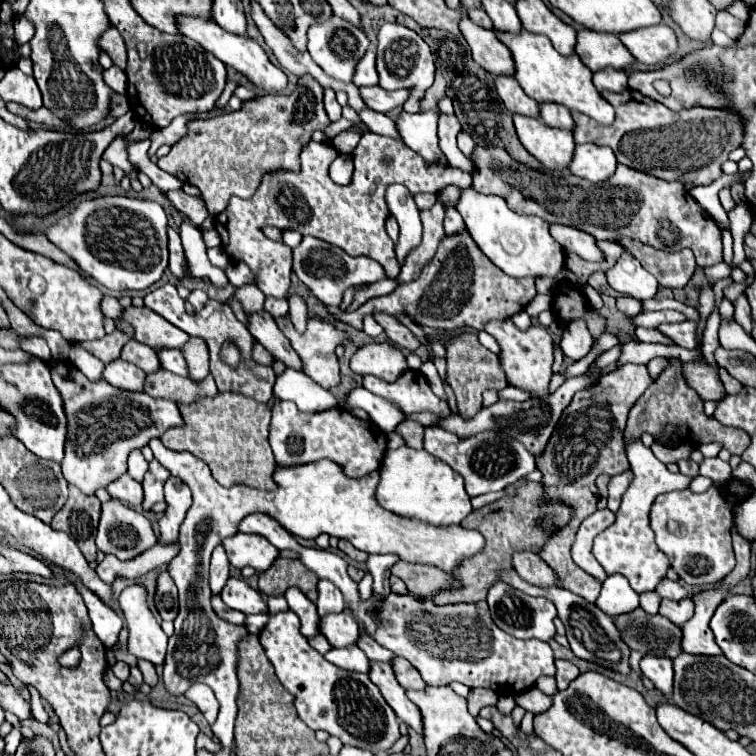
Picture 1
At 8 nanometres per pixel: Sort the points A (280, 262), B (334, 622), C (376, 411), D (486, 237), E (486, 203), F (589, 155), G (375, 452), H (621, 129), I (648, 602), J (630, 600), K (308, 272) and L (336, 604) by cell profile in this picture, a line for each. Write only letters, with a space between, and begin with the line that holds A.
A
B
C
D E
F
G
H
I
J
K
L

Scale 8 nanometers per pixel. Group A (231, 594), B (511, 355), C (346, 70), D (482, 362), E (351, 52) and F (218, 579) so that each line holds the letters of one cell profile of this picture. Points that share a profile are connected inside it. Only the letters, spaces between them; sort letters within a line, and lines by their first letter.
A
B
C E
D
F

